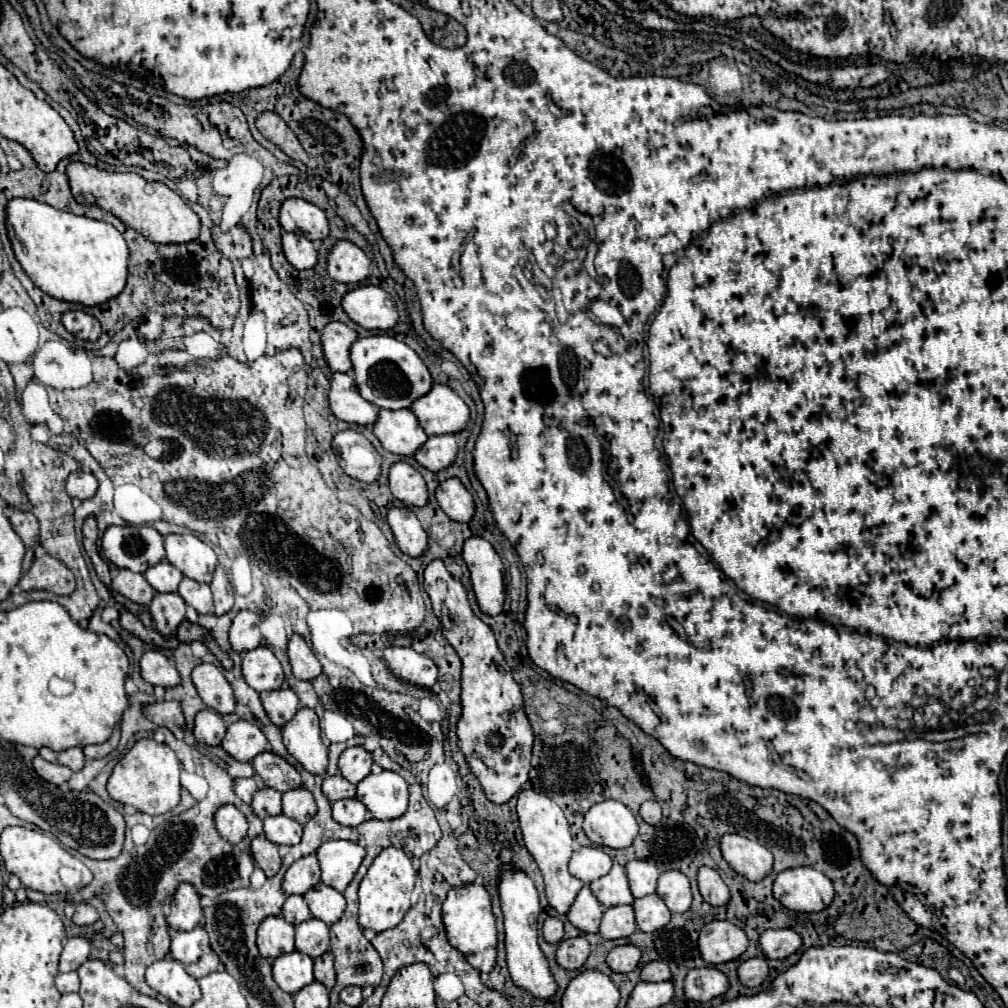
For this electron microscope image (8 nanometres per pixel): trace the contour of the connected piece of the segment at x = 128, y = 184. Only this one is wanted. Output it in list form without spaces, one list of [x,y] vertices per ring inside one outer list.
[[[69,163],[67,167],[69,185],[73,197],[83,205],[99,205],[101,209],[119,217],[125,225],[141,231],[153,243],[189,243],[201,233],[201,221],[197,213],[165,183],[145,181],[137,173],[109,173],[87,163]]]

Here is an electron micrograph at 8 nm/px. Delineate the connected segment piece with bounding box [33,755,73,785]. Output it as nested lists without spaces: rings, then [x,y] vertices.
[[[35,757],[33,759],[33,769],[45,779],[45,781],[49,781],[49,783],[53,783],[53,785],[61,785],[61,783],[65,783],[65,781],[69,781],[69,777],[71,777],[71,769],[69,767],[63,767],[63,765],[57,765],[57,763],[49,763],[49,761],[45,761],[43,757]]]

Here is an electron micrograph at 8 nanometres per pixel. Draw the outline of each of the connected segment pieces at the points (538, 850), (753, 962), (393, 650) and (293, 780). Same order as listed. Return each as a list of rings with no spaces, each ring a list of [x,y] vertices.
[[[523,789],[517,795],[517,799],[519,799],[517,801],[517,815],[519,815],[519,825],[521,825],[521,831],[523,831],[525,847],[533,855],[533,859],[537,861],[539,871],[545,879],[545,893],[547,893],[549,905],[559,915],[565,915],[569,911],[569,907],[573,905],[577,893],[585,885],[583,881],[575,879],[567,869],[571,853],[573,853],[573,837],[569,833],[567,819],[563,815],[561,807],[543,793],[537,793],[533,789]]]
[[[765,957],[747,959],[739,965],[739,979],[745,987],[759,987],[769,977],[769,965]]]
[[[387,647],[383,651],[383,659],[393,671],[393,675],[401,677],[403,681],[433,687],[437,681],[437,665],[427,655],[415,653],[411,647]]]
[[[271,751],[259,753],[251,763],[253,763],[255,771],[263,777],[265,785],[271,789],[285,793],[285,791],[301,787],[299,771],[291,763],[287,763],[283,757],[275,755]]]

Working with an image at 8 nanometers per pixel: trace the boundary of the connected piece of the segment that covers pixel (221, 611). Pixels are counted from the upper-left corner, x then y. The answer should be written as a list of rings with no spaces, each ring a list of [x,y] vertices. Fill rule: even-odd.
[[[223,567],[215,569],[213,581],[211,581],[211,591],[213,591],[213,601],[215,601],[215,615],[225,615],[233,607],[233,597],[235,591],[227,579],[227,571]]]

